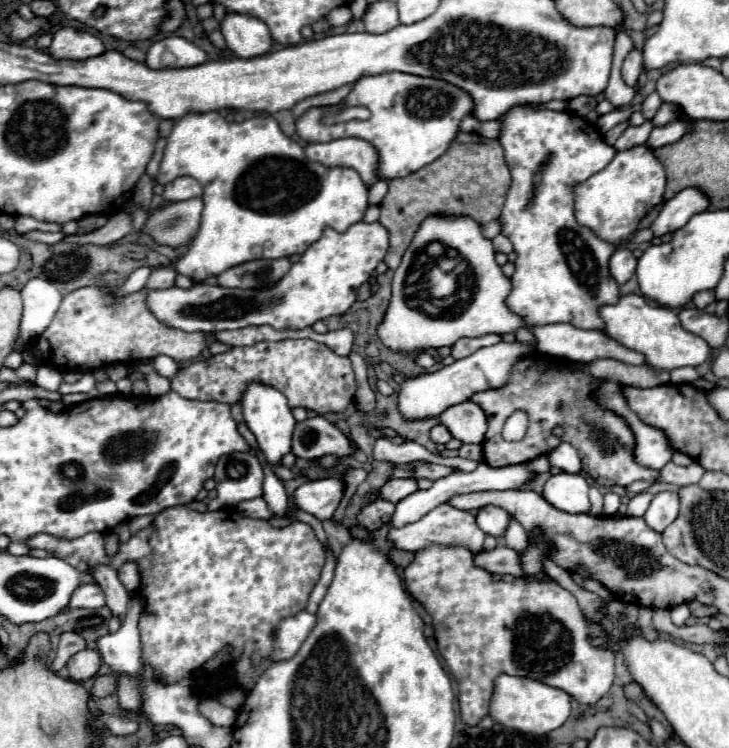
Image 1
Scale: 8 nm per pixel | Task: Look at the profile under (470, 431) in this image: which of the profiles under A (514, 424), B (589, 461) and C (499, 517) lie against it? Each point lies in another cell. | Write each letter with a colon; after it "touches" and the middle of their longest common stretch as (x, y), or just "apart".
A: apart
B: touches (485, 416)
C: apart

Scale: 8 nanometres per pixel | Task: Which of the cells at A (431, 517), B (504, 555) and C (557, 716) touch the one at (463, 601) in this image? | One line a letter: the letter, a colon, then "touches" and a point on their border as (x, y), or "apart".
A: touches (447, 546)
B: touches (480, 566)
C: touches (526, 677)

